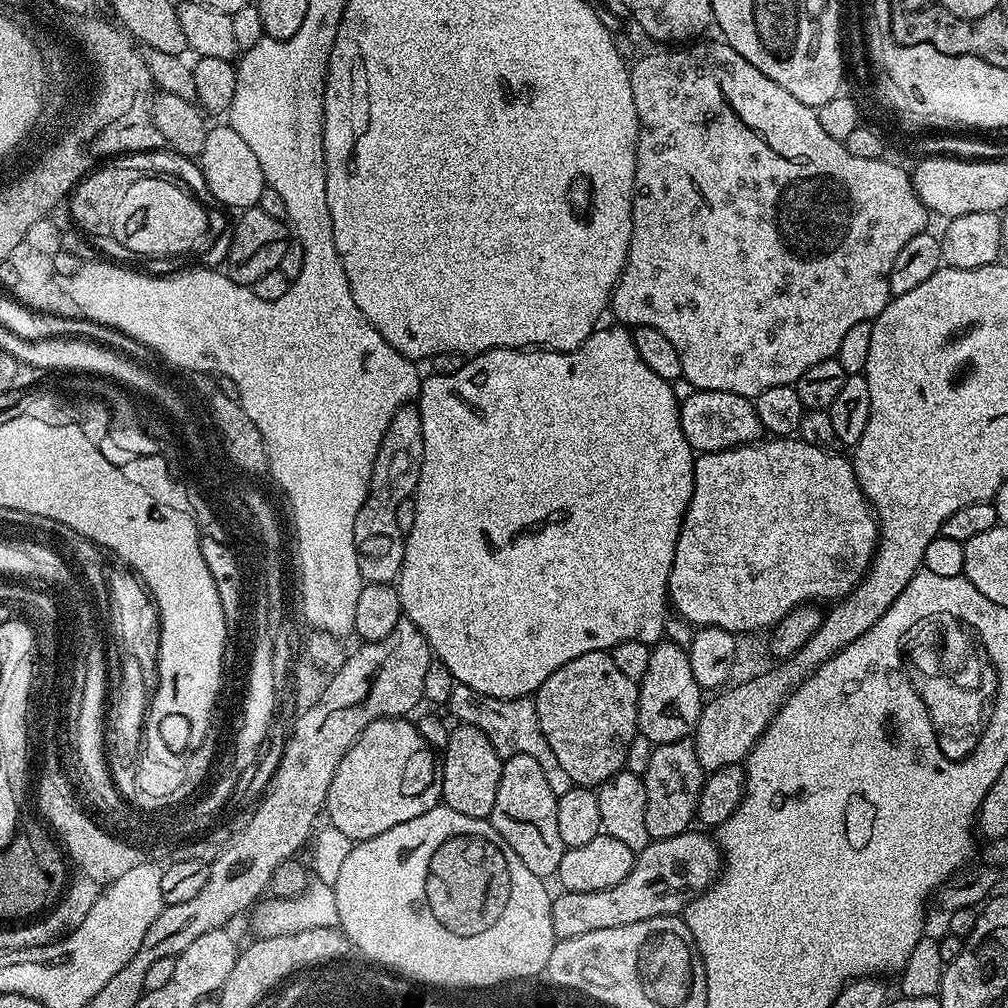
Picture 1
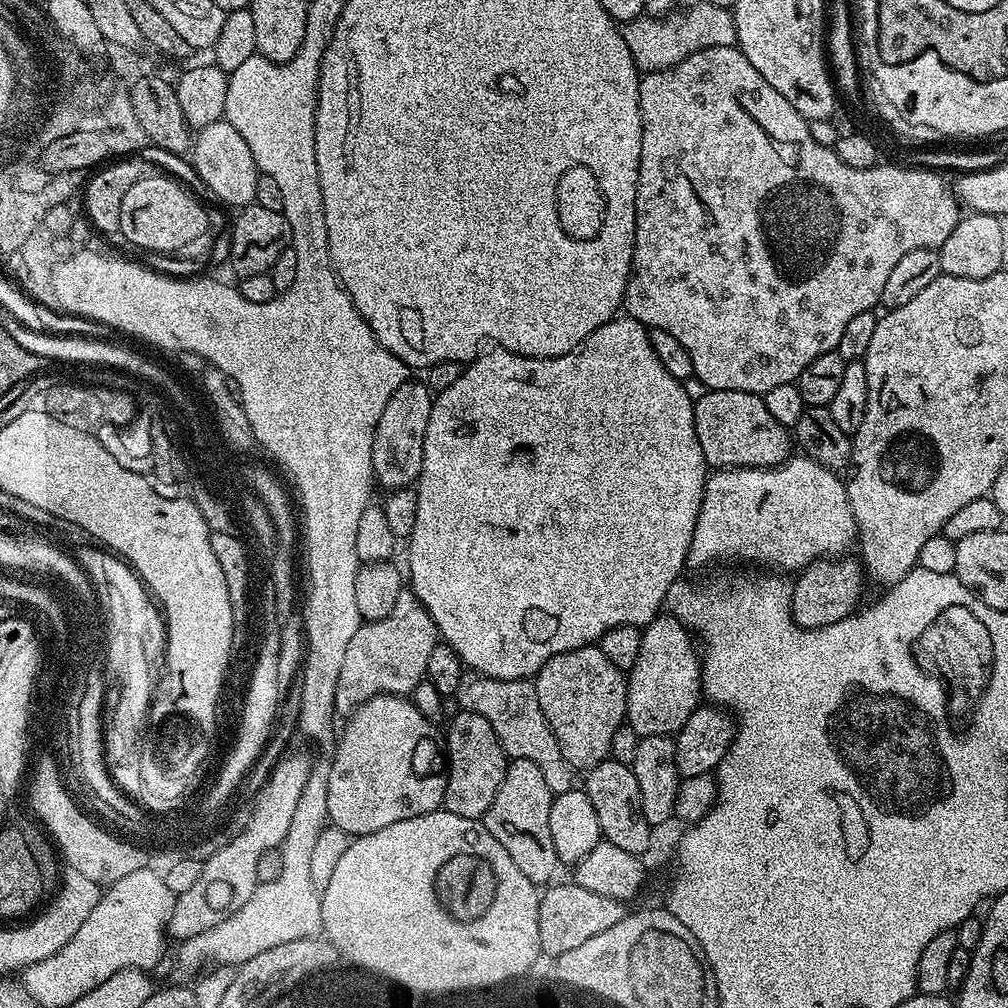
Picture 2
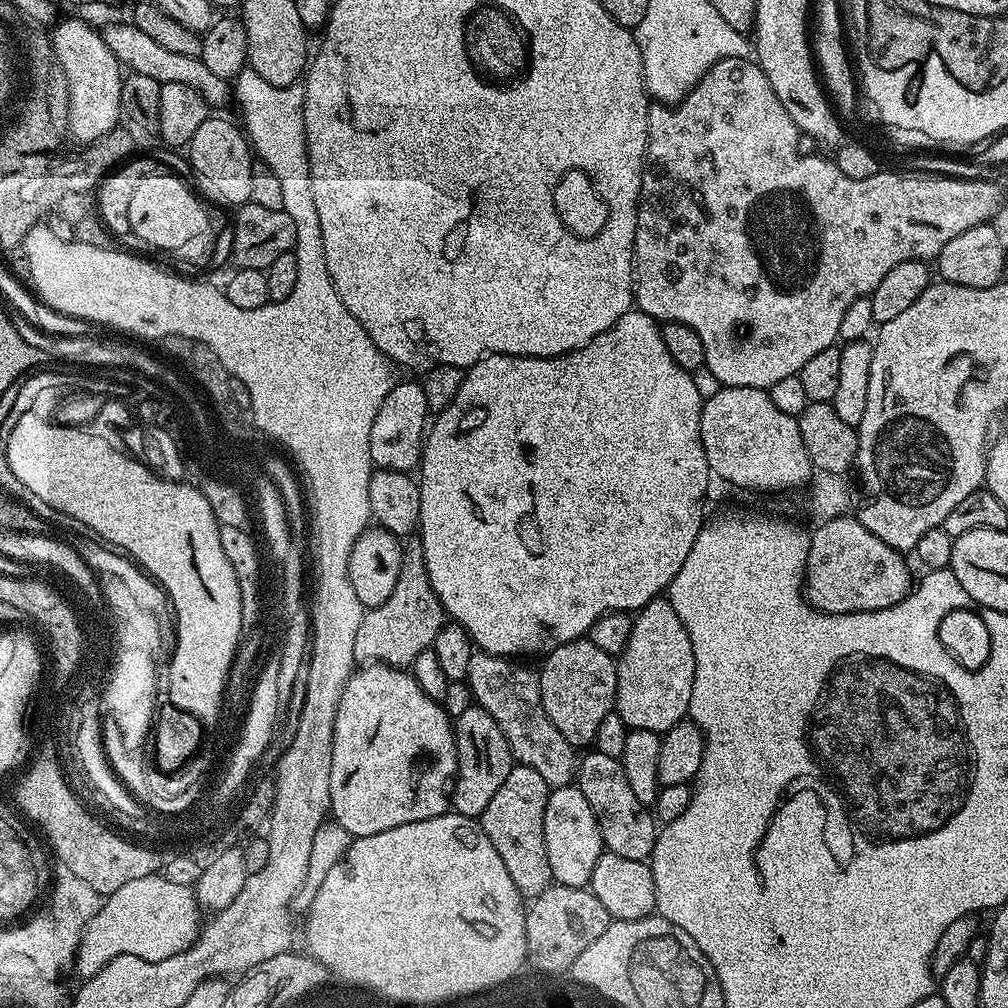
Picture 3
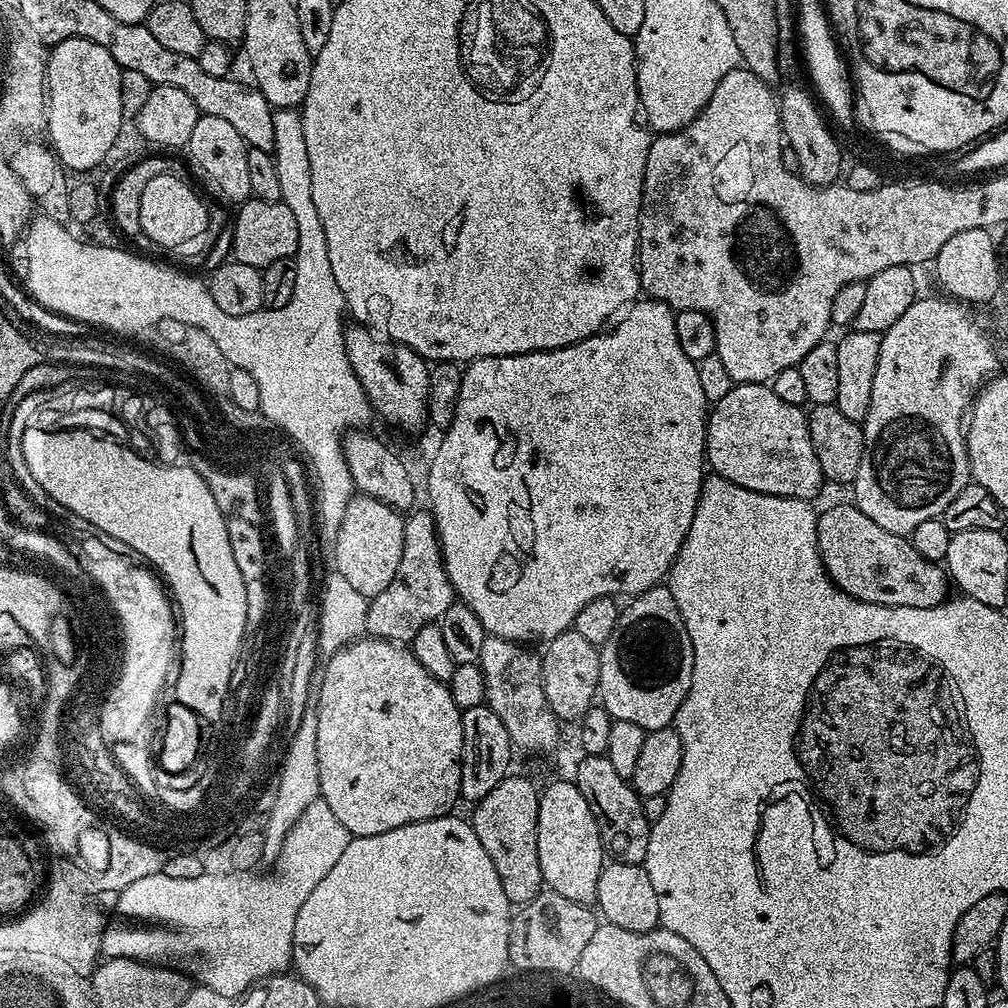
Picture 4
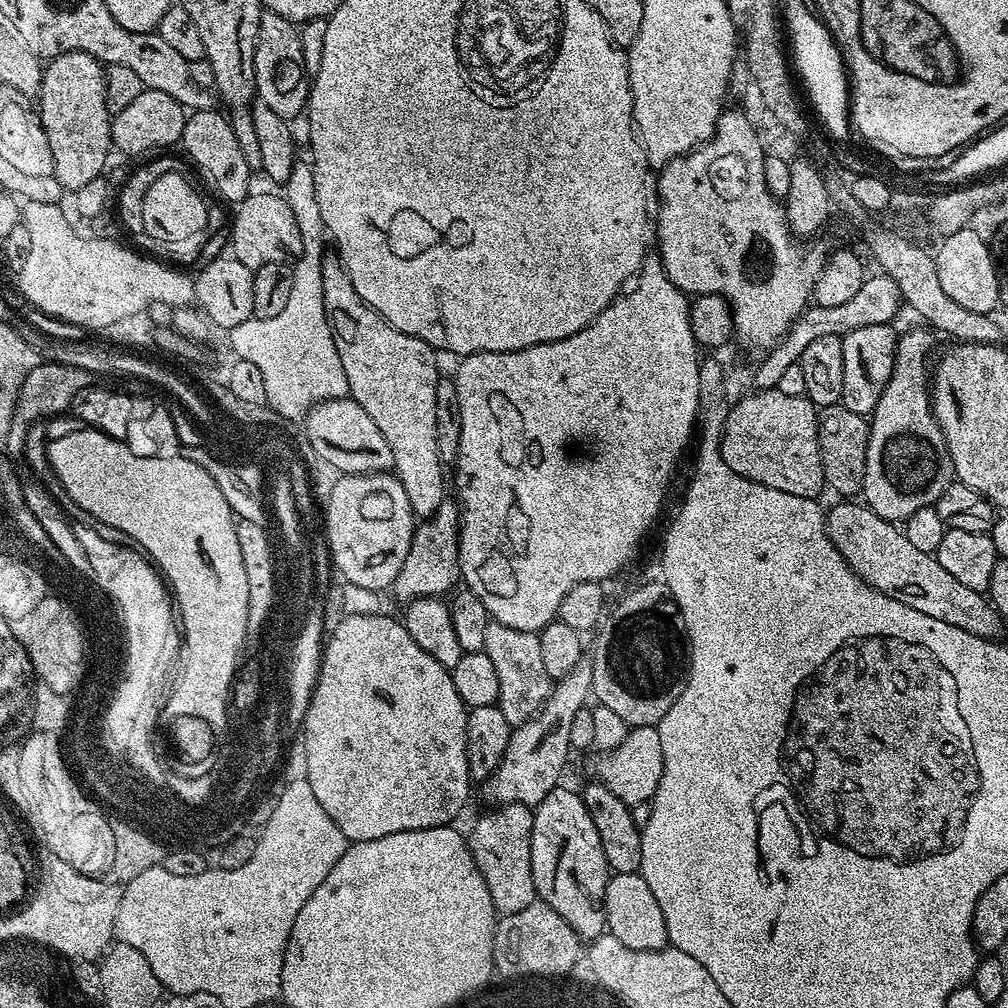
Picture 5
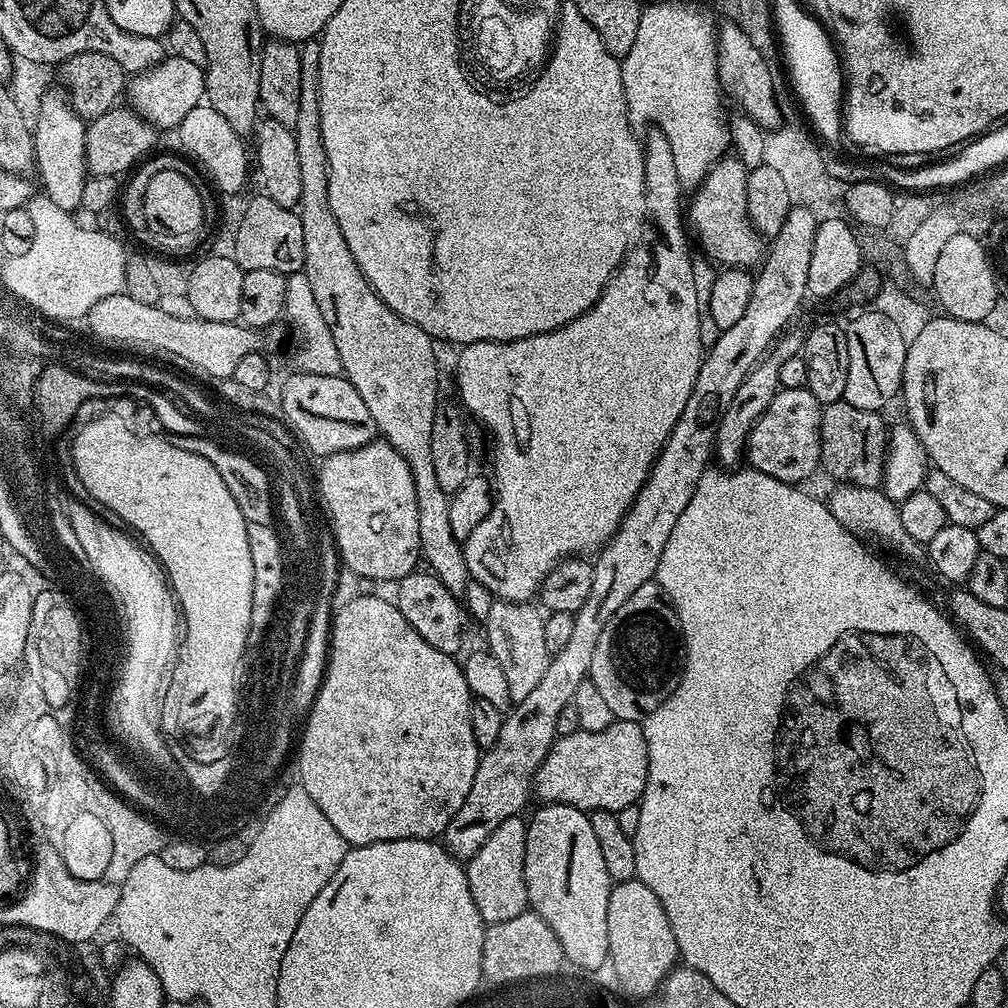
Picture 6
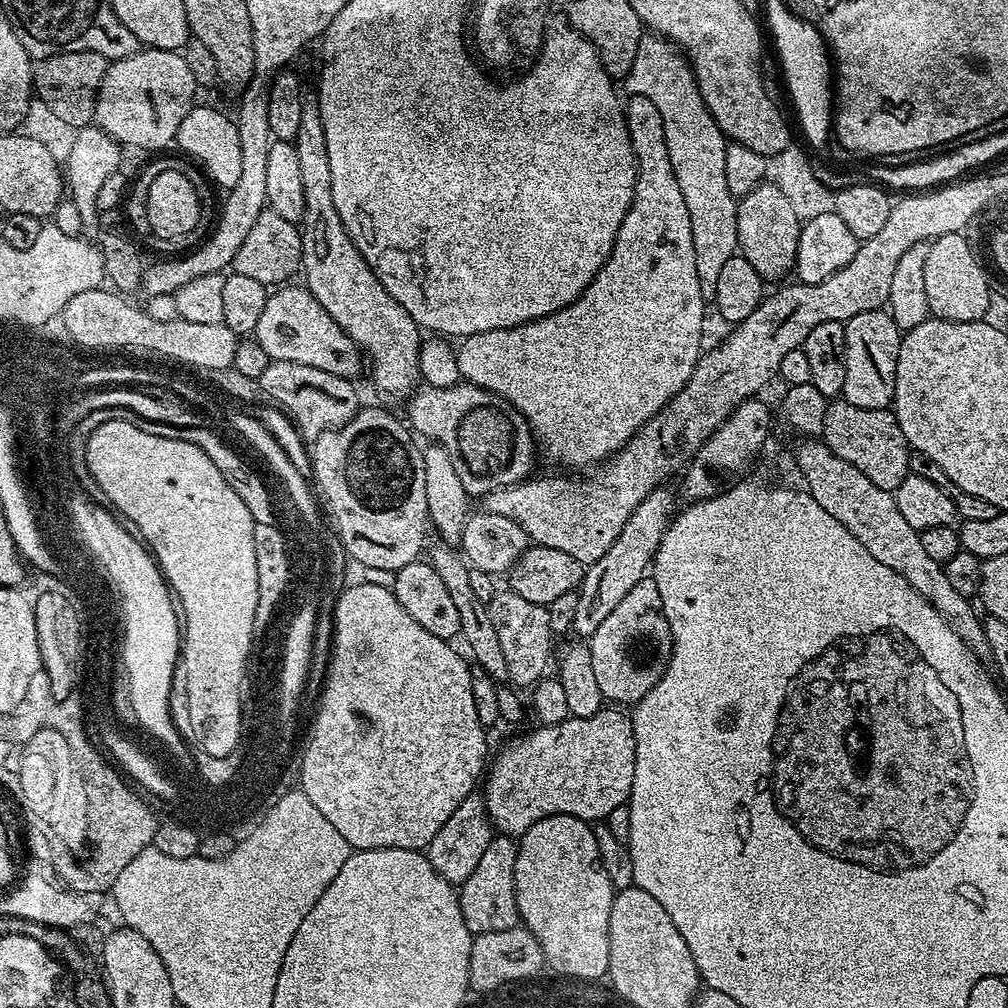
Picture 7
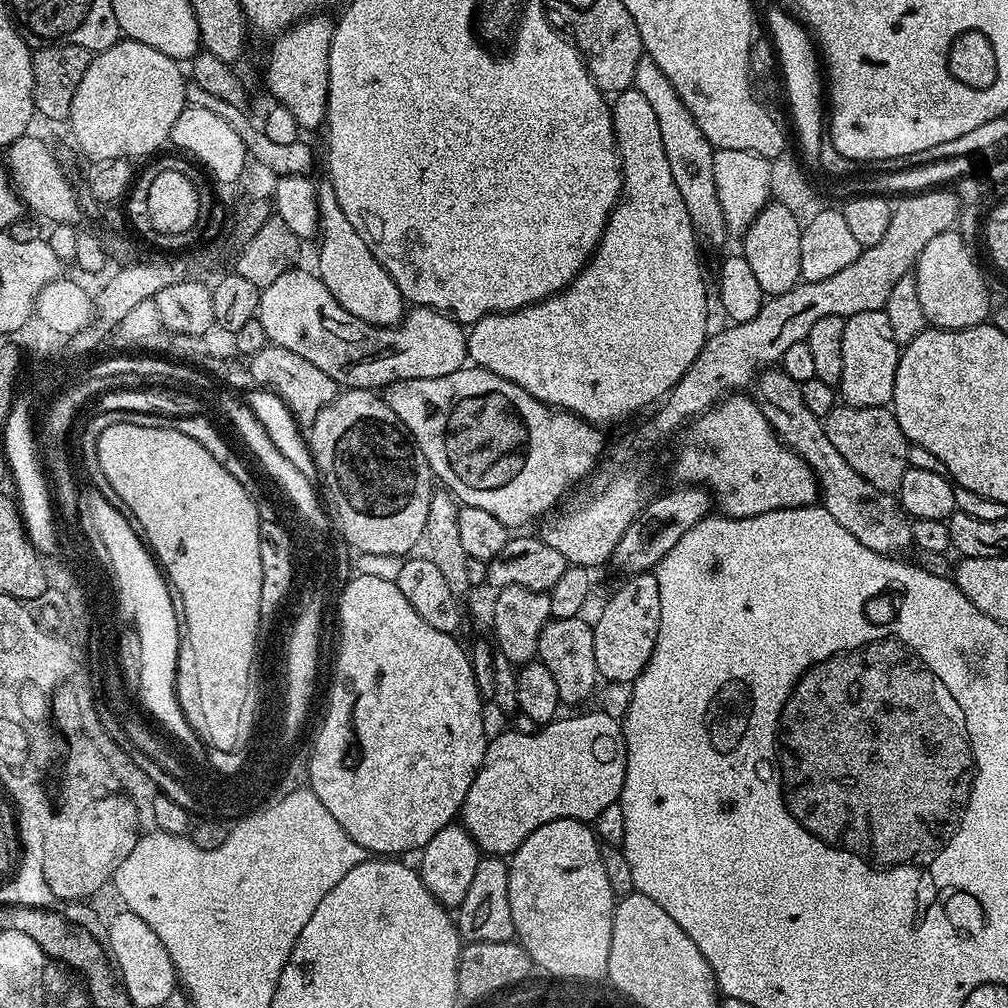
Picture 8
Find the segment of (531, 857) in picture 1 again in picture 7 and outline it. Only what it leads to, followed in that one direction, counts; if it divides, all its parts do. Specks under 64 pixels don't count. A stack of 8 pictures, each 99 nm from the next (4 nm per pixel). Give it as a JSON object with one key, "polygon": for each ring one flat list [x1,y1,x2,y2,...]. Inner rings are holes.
{"polygon":[[493,835,490,846,482,853,474,874,459,885,458,895,462,906,462,918,476,936,490,934,494,930,510,930,520,924,520,911,514,890,514,862,517,841,511,836]]}

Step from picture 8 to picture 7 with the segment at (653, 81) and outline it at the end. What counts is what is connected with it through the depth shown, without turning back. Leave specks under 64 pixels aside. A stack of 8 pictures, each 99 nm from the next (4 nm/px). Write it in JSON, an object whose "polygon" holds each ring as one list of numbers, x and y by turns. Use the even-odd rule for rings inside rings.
{"polygon":[[645,34,640,39,638,58,634,58,634,66,630,66,626,84,632,96,650,98,650,102,658,106,658,114,662,114,662,126,666,130,666,150,670,150,670,166,674,166,674,178,678,178,678,187,682,190,686,211,690,213,690,234,694,234,694,266,698,269,698,286,702,286,704,301,715,301,718,278,723,268,726,267,726,262,731,256,737,255,739,249,738,222,736,221,738,200,730,192,726,176,726,156,730,141,724,135,724,131,714,122,698,90,696,75,692,73,692,65,671,40,665,40,663,36,655,34]]}

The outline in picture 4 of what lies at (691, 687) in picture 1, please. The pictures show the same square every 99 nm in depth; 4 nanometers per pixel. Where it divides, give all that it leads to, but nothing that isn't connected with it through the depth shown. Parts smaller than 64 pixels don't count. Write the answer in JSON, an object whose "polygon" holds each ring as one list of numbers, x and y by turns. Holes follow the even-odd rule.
{"polygon":[[657,586,631,597,621,607,620,617,614,626,614,631,610,633,610,638,606,638,606,642,599,645,598,651,600,654,598,700,612,715,613,720,634,722,634,726,642,726,645,733,667,728,675,721,678,706,682,706,690,690,694,674,694,650,690,634,686,634,682,614,678,614,678,602,674,602,674,594,667,586]]}

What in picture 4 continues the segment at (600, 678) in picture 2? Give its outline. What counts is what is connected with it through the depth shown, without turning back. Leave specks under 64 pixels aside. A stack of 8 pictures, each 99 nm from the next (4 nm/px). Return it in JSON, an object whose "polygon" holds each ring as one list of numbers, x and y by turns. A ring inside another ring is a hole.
{"polygon":[[569,630,547,641,543,648,540,665,548,709,561,722,578,722,586,714,586,710,593,707,598,696,600,654,597,645,586,642,586,638,582,638,582,634,575,630]]}

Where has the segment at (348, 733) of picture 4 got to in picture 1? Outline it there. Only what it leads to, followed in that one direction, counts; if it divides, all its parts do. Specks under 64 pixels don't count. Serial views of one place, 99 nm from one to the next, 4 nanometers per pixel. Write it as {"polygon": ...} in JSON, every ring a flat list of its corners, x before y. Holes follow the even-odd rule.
{"polygon":[[411,719,375,720,362,730,334,770,326,805,327,823,354,842,369,840,437,807,442,800,443,777,437,753,418,734]]}

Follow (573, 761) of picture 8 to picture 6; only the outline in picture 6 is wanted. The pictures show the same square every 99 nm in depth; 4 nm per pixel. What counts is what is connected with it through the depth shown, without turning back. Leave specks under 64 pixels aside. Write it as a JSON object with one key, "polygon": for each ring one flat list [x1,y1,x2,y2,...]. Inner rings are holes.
{"polygon":[[613,719,606,730,597,732,575,732,556,739,546,754,542,766,538,766,534,781,535,799,544,804,569,804,587,812,621,812,626,806,637,803,646,786,648,769,648,747,644,737,643,723,635,720]]}

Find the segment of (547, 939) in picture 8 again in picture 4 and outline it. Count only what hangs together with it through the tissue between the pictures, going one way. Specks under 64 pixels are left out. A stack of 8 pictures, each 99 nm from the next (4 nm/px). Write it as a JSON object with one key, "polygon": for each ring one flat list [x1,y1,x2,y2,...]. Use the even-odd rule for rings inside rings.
{"polygon":[[571,779,556,780,542,788,538,806,538,866,542,866,545,885,551,891,562,894,562,898,570,898,570,902,591,905,596,899,598,878,605,863,606,853,598,834,598,822,594,822,594,814,590,814,590,806,586,798,582,798,582,790,578,790]]}

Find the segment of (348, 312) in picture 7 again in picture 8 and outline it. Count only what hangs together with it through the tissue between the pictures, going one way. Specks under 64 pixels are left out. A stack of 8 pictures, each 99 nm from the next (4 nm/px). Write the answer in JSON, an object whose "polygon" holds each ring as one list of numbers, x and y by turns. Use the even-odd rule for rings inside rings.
{"polygon":[[324,178,316,184,318,210,320,211,320,231,318,245,320,253,316,256,315,271,320,281,334,294,334,298,354,318,362,318,362,322,373,324,379,328,391,328,400,323,406,315,404,295,394,286,394,278,386,274,386,270,374,258,370,246,362,242,362,234,350,226,350,218,342,214,342,206,338,206,338,198,334,194,332,181]]}

